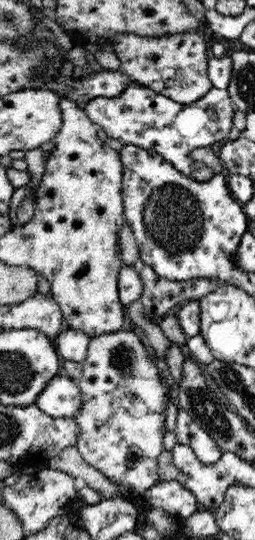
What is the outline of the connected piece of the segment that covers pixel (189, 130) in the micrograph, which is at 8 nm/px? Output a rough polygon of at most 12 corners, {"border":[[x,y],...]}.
{"border":[[133,81],[83,107],[108,137],[200,183],[190,152],[224,140],[236,110],[212,87],[180,104]]}

